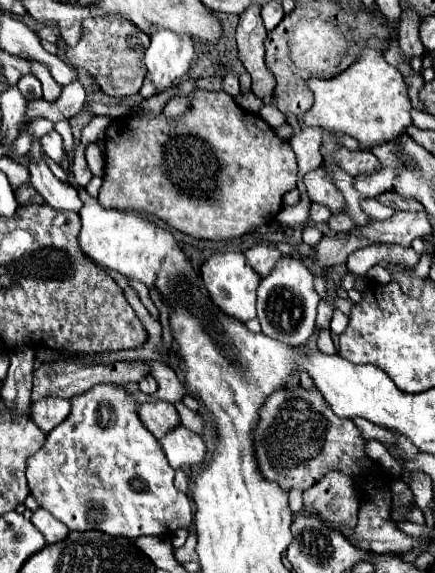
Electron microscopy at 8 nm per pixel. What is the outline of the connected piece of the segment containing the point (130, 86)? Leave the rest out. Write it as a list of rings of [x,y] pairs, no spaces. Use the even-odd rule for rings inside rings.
[[[98,17],[84,21],[84,35],[78,45],[66,47],[66,59],[76,69],[86,69],[100,85],[100,89],[110,97],[136,95],[146,77],[144,71],[144,53],[150,45],[150,37],[134,27],[126,19]]]

